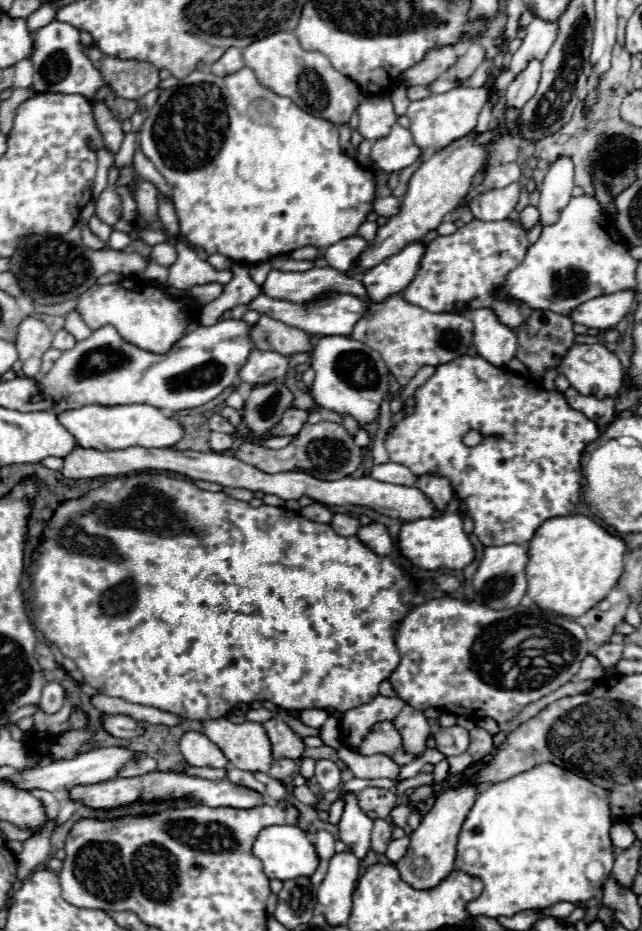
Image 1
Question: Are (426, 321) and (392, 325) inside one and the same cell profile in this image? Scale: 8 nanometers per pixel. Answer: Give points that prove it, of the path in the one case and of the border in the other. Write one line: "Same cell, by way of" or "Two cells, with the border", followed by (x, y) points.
Same cell, by way of (409, 317)

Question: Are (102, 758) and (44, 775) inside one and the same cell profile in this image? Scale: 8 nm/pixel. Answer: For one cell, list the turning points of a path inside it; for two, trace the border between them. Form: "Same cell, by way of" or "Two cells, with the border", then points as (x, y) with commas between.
Same cell, by way of (73, 766)

